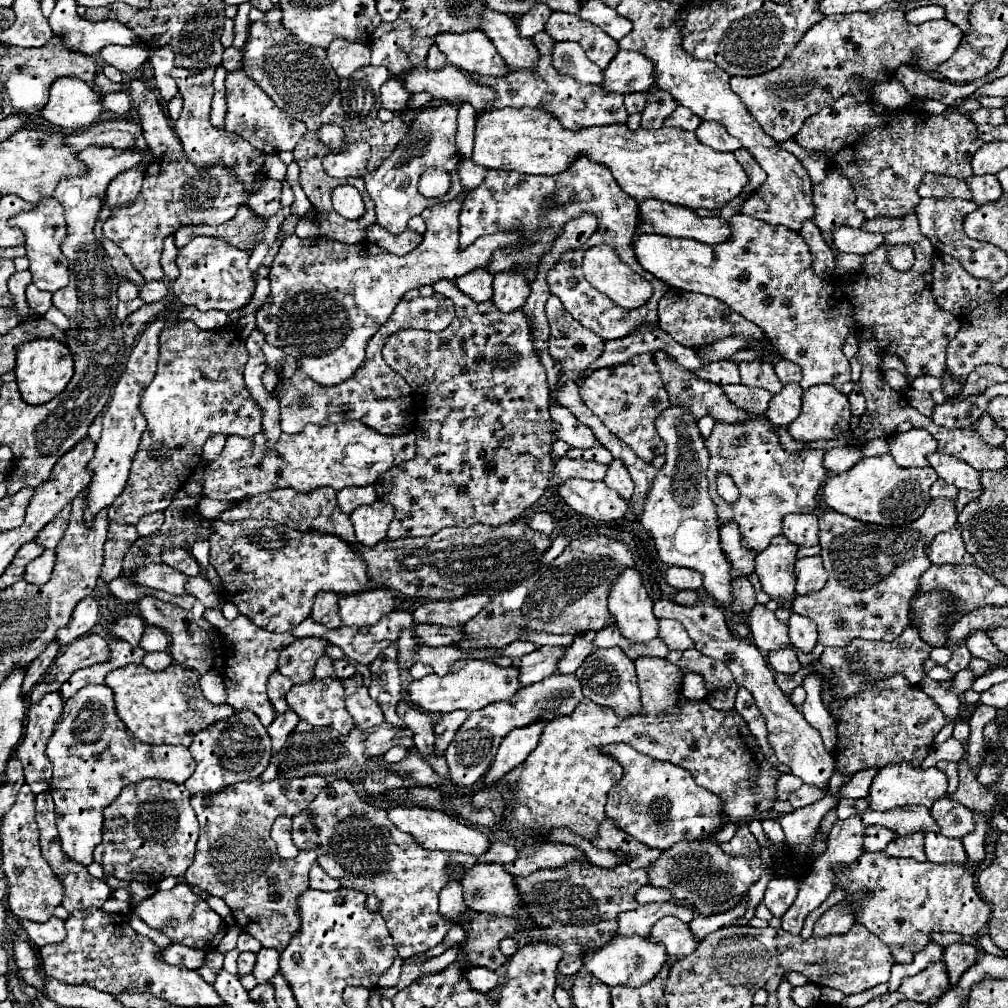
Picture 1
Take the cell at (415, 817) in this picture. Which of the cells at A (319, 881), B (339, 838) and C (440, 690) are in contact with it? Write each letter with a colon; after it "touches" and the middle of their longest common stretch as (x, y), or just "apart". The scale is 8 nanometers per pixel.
A: apart
B: touches (420, 844)
C: apart

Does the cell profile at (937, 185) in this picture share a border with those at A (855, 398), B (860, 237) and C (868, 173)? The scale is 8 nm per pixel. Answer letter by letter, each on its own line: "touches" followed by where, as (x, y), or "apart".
A: apart
B: apart
C: touches (936, 173)

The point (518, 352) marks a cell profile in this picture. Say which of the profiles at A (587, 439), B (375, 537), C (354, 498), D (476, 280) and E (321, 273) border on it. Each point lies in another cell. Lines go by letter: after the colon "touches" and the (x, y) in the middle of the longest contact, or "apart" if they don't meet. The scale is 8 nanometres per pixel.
A: touches (548, 409)
B: touches (394, 513)
C: touches (375, 492)
D: touches (468, 296)
E: touches (444, 279)

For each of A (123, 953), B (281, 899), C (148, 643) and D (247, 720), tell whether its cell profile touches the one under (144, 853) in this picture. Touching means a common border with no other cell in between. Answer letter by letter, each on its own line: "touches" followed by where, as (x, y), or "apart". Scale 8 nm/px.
A: apart
B: touches (198, 836)
C: apart
D: touches (187, 788)

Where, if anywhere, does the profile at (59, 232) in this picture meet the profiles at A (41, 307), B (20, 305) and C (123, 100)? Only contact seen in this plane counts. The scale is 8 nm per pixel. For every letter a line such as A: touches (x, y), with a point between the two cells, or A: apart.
A: touches (41, 289)
B: touches (31, 275)
C: apart

